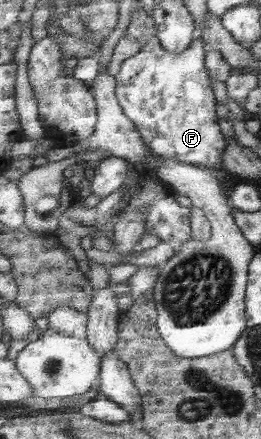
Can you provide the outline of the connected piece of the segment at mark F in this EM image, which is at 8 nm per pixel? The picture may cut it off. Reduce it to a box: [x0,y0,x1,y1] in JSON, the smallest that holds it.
[117,35,227,172]

